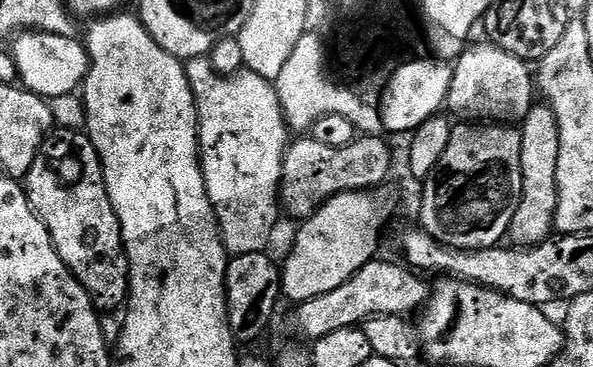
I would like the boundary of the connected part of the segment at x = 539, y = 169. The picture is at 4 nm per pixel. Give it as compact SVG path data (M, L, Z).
M547 104L533 105L519 127L522 140L522 196L520 207L512 221L511 233L528 234L529 243L539 244L553 233L555 210L558 208L559 190L556 173L559 158L559 128L556 113Z

